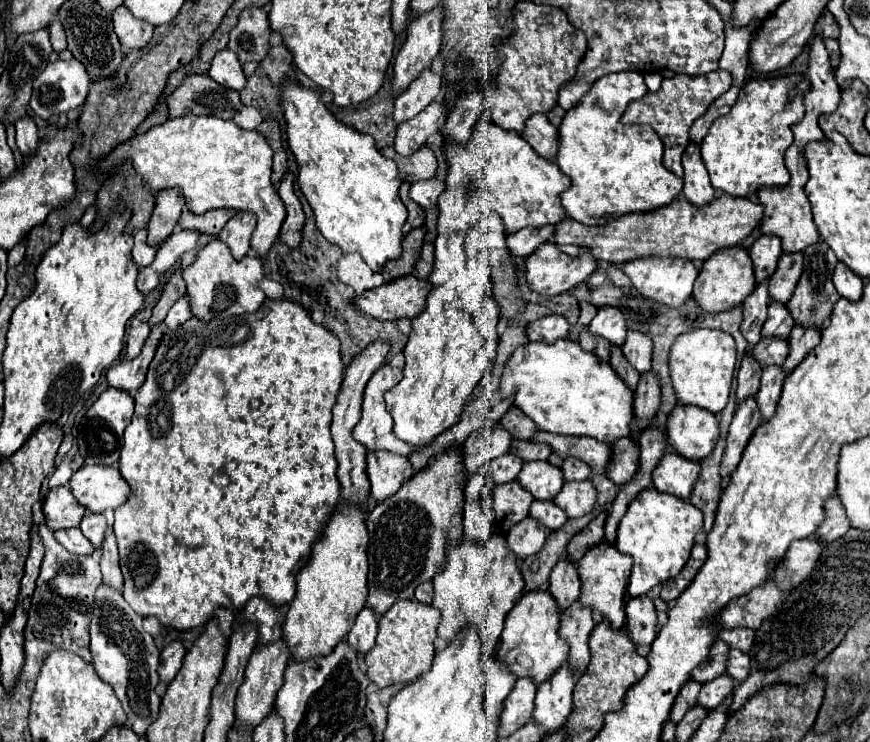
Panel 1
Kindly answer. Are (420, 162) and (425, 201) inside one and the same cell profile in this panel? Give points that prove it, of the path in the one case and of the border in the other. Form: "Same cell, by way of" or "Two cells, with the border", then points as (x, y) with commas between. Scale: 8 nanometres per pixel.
Two cells, with the border (411, 184), (416, 183), (417, 181), (432, 179), (433, 177), (435, 177)

